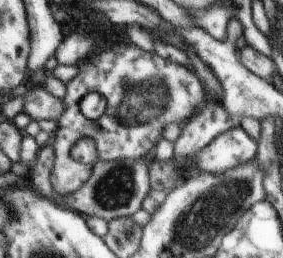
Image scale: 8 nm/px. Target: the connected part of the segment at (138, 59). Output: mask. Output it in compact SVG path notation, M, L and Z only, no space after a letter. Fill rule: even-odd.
M121 36L111 49L105 49L102 53L97 52L93 57L82 61L79 64L79 76L66 84L67 93L63 99L66 110L60 120L60 129L53 145L56 150L56 167L52 181L54 189L58 193L79 192L85 186L85 183L92 179L94 165L76 161L72 155L75 145L83 139L92 138L97 143L100 159L108 162L125 158L150 159L157 145L165 138L169 126L174 124L183 126L185 123L189 123L209 101L204 82L193 69L173 62L169 58L163 58L156 53L149 53L149 51L145 51L145 49L141 49L141 47L137 47L131 41L125 41L123 38ZM89 93L101 93L107 99L108 111L99 120L89 119L82 111L83 99Z

